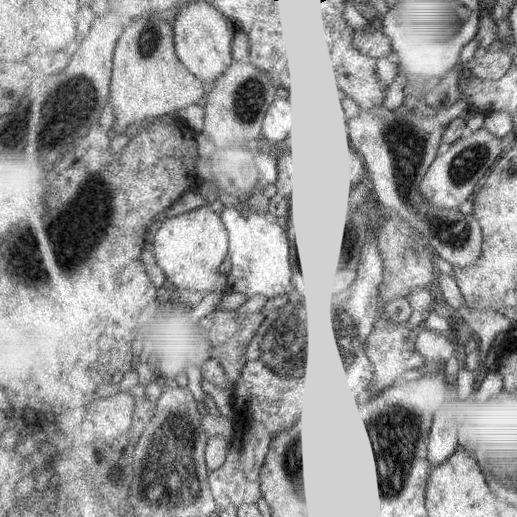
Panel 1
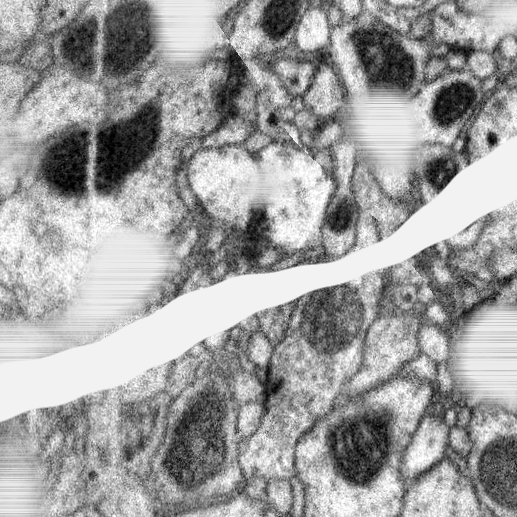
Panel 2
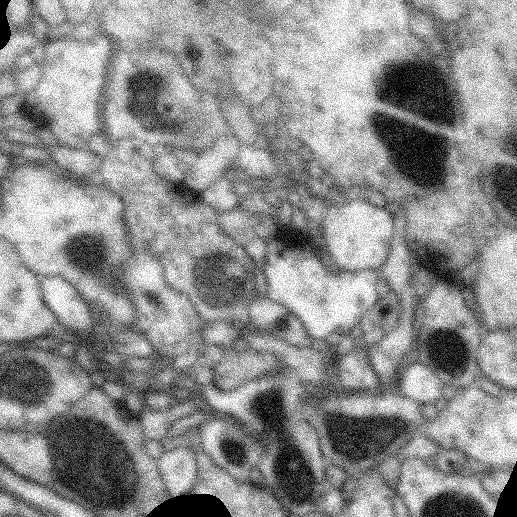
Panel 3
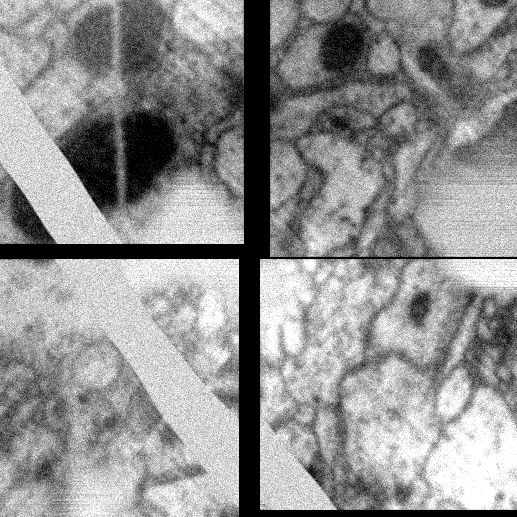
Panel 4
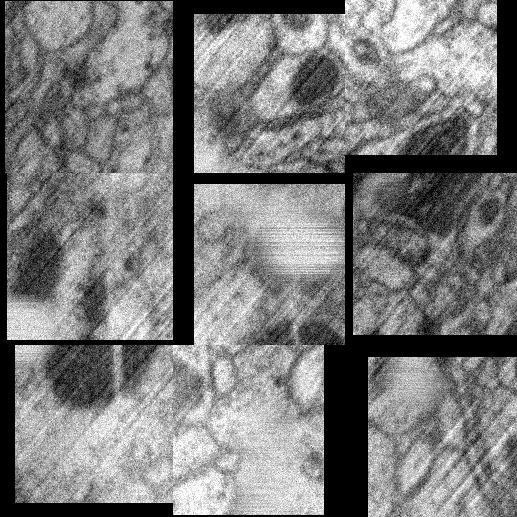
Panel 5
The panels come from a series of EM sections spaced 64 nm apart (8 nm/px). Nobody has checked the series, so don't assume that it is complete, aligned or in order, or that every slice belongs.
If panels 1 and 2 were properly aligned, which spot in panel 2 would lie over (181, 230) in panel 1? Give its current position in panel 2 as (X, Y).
(214, 160)

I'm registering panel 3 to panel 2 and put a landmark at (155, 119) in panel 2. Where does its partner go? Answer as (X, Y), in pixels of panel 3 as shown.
(439, 194)

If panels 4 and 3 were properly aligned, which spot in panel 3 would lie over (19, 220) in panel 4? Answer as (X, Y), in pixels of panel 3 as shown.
(406, 53)

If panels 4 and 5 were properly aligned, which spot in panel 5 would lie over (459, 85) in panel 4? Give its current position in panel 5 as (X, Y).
(398, 81)

